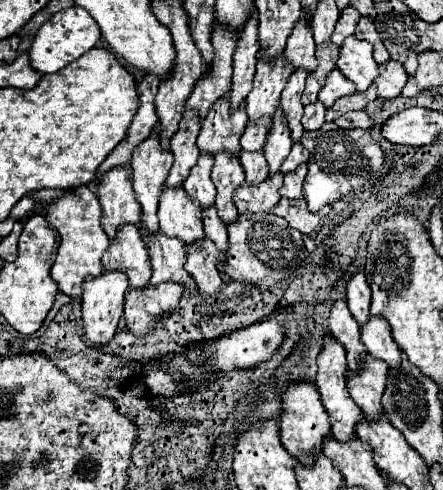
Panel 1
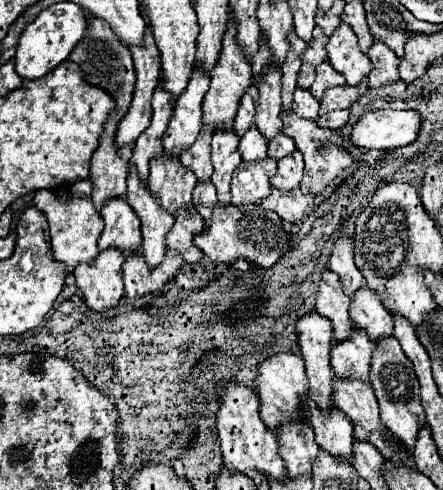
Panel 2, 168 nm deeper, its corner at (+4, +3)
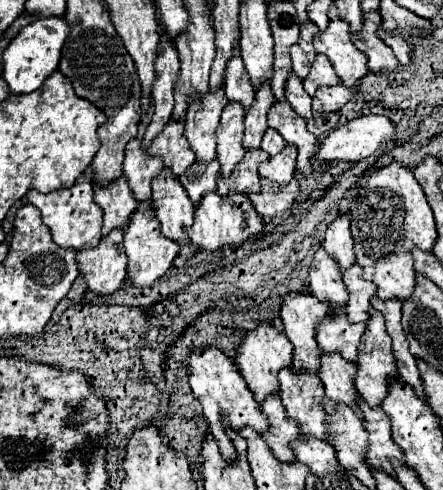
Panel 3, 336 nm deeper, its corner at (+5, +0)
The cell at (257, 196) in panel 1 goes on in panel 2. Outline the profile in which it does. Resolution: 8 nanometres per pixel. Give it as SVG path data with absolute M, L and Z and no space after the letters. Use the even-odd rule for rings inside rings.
M265 159L255 163L241 163L231 181L231 203L241 207L245 203L259 203L271 193L271 175L277 171L277 161Z

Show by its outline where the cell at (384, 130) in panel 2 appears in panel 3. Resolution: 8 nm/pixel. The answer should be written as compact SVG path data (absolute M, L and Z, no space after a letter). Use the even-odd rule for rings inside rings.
M360 116L328 134L314 158L318 162L358 162L392 138L396 126L386 116Z

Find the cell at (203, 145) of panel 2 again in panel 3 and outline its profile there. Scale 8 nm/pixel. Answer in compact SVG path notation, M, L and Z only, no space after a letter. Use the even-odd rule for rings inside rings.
M224 86L220 92L208 92L208 96L200 96L200 100L188 104L186 138L200 162L210 162L216 156L216 128L226 104Z

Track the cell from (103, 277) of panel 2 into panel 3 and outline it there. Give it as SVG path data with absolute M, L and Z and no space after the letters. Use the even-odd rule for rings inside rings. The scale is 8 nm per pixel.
M122 230L104 236L98 246L76 252L80 274L88 288L100 296L116 292L126 280L126 256L122 248Z

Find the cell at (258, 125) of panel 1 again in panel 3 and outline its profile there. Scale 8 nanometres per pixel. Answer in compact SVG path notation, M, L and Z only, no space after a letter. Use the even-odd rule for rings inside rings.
M236 48L236 56L232 56L232 60L228 62L226 74L224 74L224 90L226 90L226 98L230 102L240 102L244 106L244 110L248 110L254 102L254 88L252 82L248 80L248 72L244 68L242 56L240 56L240 48Z

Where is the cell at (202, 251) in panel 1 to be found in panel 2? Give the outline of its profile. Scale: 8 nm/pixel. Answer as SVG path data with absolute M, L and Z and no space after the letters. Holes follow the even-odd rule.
M183 211L175 215L175 225L173 229L167 233L167 249L175 249L181 253L181 257L187 263L199 263L205 255L201 253L201 249L195 247L193 237L203 233L205 223L201 219L201 215L197 211Z

